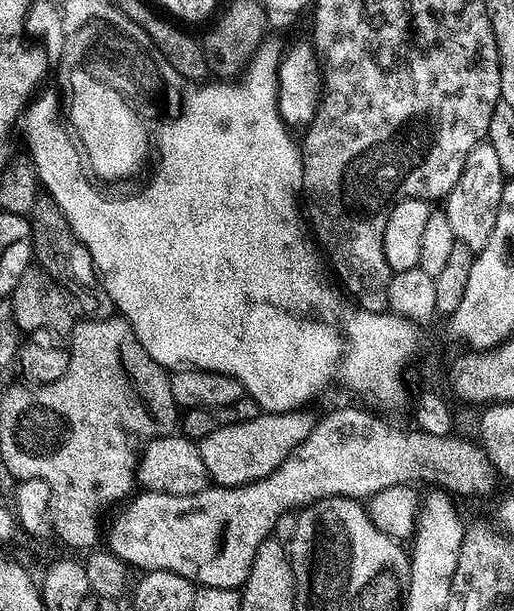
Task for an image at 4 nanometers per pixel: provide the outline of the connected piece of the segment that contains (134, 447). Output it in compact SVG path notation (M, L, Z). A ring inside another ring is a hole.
M124 317L81 319L71 332L67 371L52 378L53 389L45 386L41 401L69 417L73 437L57 457L41 461L37 473L45 473L53 492L56 540L66 541L73 549L89 551L98 544L101 512L116 501L124 502L134 492L142 450L153 438L168 437L178 428L179 407L171 395L166 366L147 355Z

